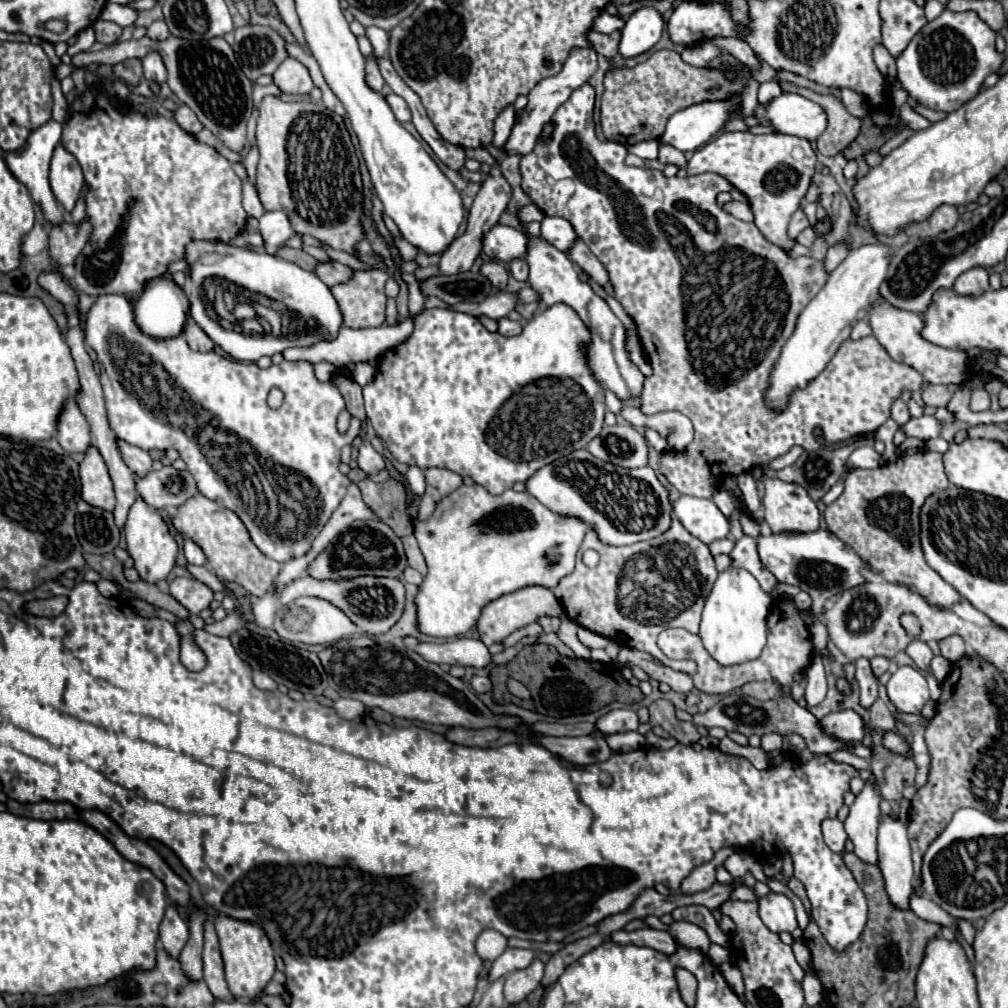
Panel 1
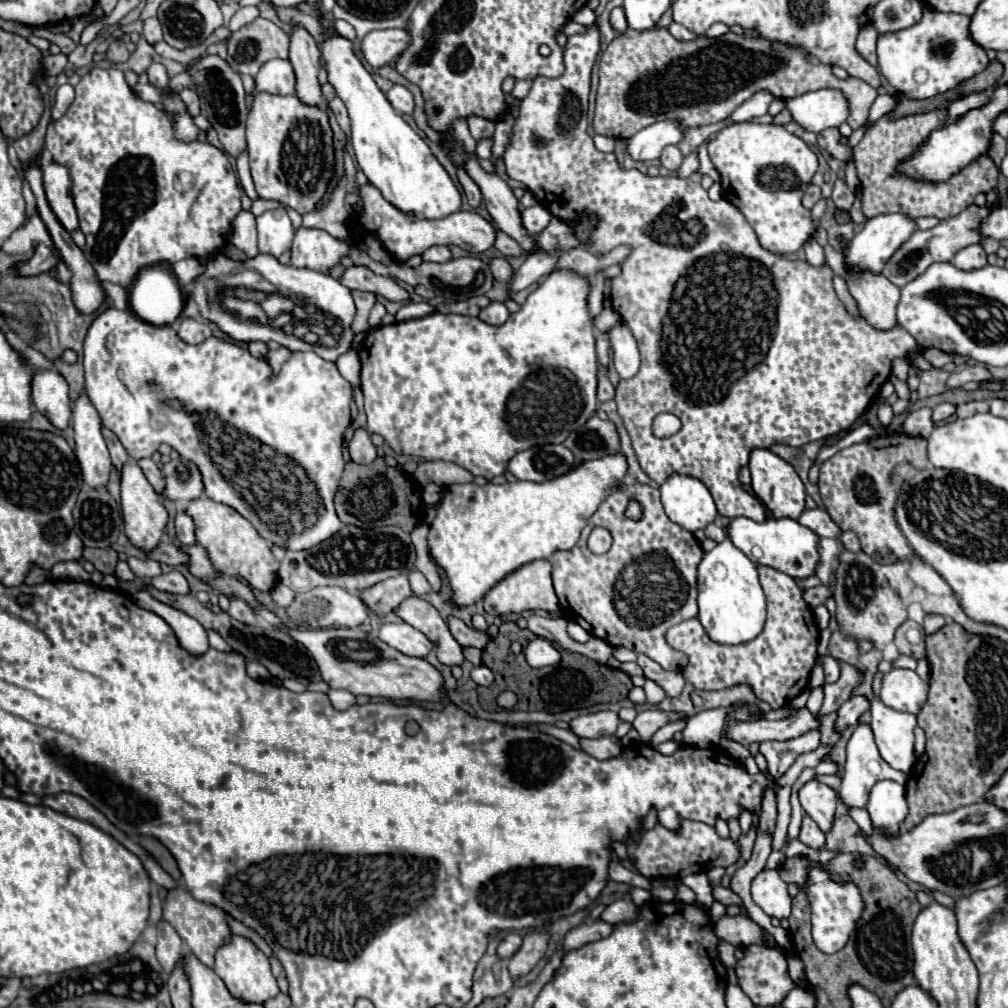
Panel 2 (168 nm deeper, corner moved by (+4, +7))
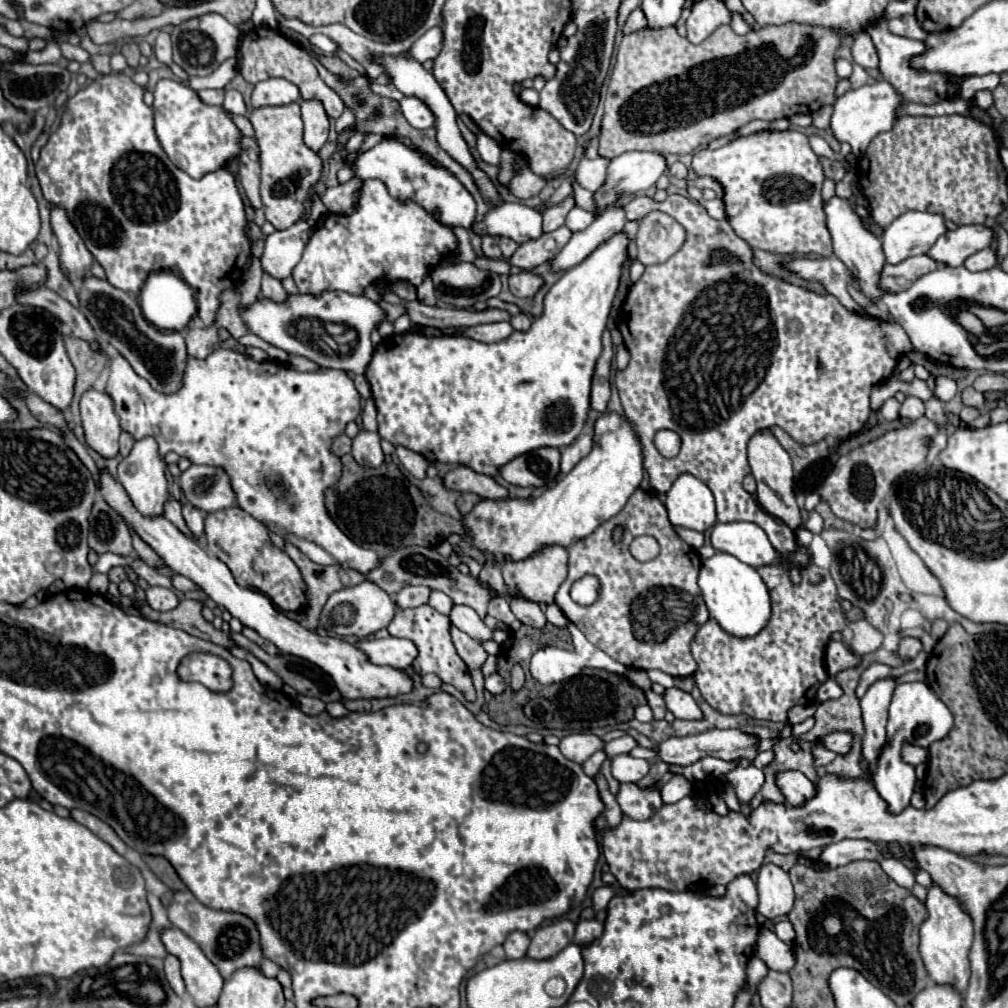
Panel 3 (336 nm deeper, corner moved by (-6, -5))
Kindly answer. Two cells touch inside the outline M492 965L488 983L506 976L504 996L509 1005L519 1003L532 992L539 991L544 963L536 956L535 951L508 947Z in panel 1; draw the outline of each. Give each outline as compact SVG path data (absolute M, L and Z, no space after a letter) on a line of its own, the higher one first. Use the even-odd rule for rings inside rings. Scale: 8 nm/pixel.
M511 948L505 949L504 953L493 962L488 974L489 984L496 981L496 978L507 976L518 969L525 969L535 959L536 952L531 949Z
M535 956L531 965L525 969L518 969L506 976L504 996L508 1004L516 1004L527 998L534 991L539 991L543 980L544 963Z

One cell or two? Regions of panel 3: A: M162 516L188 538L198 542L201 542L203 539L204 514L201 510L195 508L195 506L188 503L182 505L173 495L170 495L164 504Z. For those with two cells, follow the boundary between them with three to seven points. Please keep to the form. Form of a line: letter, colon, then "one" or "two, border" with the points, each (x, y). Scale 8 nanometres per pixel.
A: two, border (182, 505), (181, 514), (185, 524), (195, 536), (202, 538)

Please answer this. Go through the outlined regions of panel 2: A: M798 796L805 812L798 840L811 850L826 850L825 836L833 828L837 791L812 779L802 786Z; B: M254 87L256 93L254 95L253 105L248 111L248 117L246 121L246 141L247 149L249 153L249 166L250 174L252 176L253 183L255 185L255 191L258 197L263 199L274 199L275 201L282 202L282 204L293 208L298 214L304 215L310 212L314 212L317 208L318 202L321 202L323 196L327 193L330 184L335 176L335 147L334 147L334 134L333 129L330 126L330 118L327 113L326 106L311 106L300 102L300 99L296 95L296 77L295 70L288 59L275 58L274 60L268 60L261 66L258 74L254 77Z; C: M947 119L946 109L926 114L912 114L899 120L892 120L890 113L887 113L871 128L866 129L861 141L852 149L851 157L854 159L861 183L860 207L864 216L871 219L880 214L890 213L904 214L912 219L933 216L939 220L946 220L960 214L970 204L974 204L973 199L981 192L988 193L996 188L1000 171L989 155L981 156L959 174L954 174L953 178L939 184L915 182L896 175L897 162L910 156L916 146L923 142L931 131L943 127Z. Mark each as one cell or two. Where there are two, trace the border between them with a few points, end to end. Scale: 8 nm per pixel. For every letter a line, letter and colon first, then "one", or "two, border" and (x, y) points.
A: two, border (805, 814), (816, 824), (826, 834)
B: two, border (256, 92), (266, 91), (268, 93), (295, 95)
C: one

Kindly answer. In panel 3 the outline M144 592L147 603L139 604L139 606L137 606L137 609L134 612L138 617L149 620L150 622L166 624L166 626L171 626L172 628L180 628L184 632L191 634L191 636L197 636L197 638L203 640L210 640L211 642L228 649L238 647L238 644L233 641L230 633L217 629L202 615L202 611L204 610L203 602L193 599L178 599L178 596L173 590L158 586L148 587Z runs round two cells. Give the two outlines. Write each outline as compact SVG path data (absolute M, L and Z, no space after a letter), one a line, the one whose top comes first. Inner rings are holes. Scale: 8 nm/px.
M154 586L148 587L144 592L146 604L153 610L161 612L173 610L180 602L175 592L169 588Z
M180 599L179 605L166 612L153 610L147 604L139 604L134 612L138 617L150 622L166 624L166 626L171 626L172 628L180 628L184 632L191 634L191 636L210 640L219 646L224 646L228 649L238 647L230 633L217 629L211 622L206 620L202 615L203 605L203 602L199 600Z

